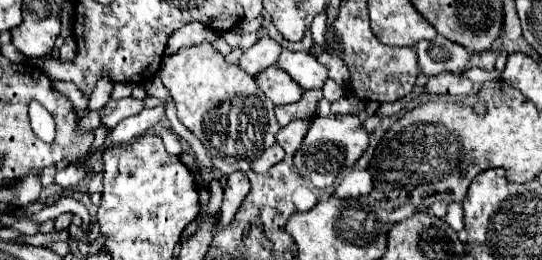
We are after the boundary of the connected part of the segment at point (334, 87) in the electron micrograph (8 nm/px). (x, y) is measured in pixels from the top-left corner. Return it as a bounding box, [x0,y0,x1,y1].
[324,80,344,102]

